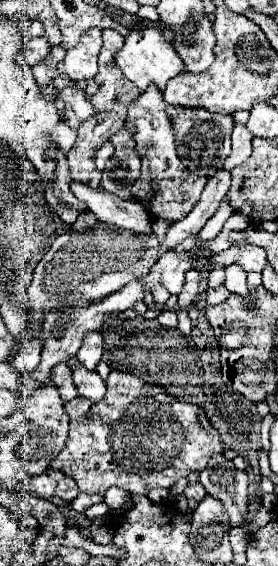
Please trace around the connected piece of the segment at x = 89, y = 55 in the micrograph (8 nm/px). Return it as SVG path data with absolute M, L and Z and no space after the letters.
M92 28L84 32L78 40L76 46L66 50L66 56L62 60L62 72L72 80L72 82L86 82L92 78L98 70L98 54L102 48L102 38L100 30Z

